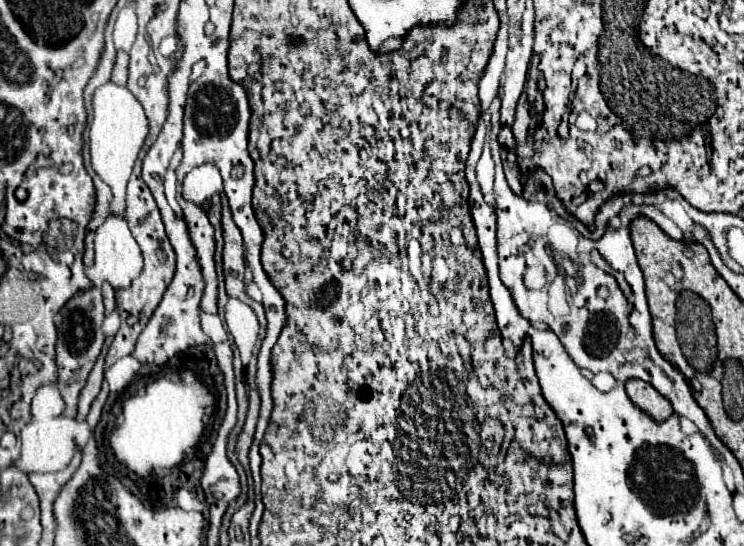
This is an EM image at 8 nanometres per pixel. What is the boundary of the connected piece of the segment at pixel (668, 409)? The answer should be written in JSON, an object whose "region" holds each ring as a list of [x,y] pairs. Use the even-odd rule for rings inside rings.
{"region":[[[628,379],[626,393],[632,399],[632,403],[636,403],[640,409],[648,411],[648,415],[652,415],[654,419],[668,419],[668,415],[674,413],[672,403],[646,381]]]}

